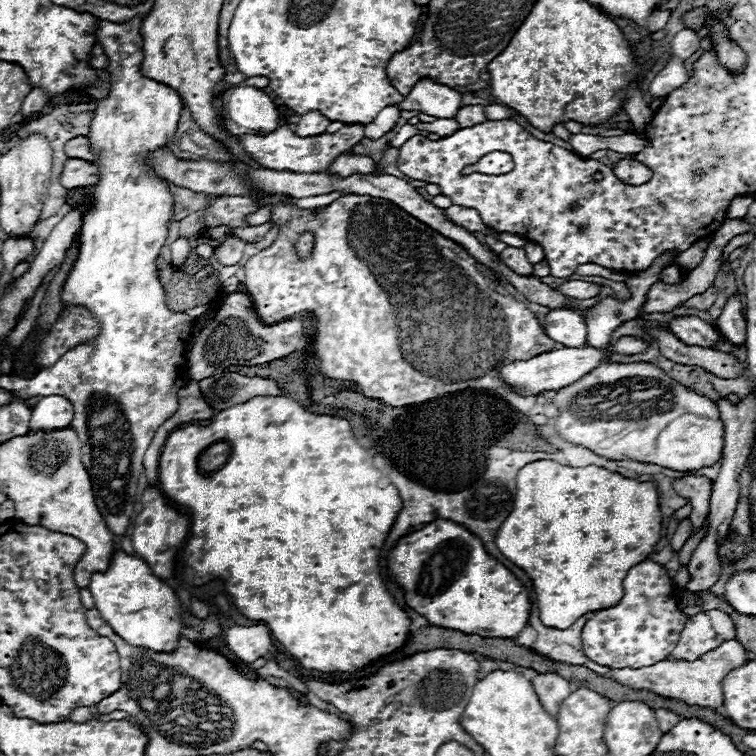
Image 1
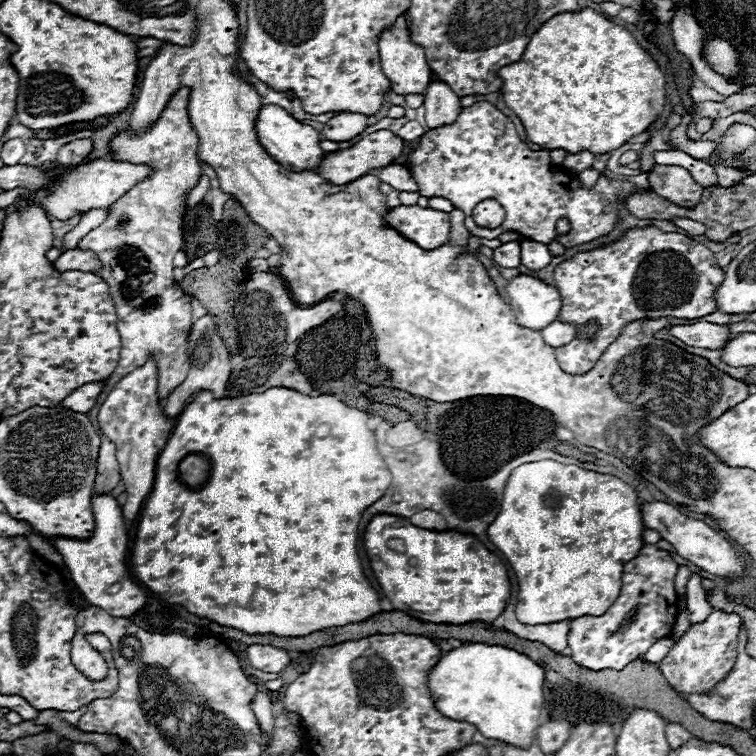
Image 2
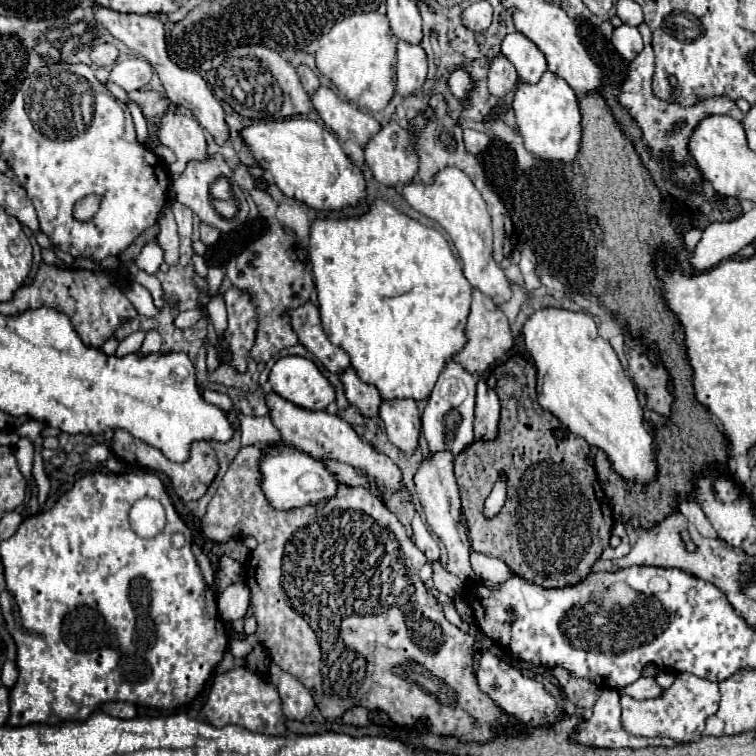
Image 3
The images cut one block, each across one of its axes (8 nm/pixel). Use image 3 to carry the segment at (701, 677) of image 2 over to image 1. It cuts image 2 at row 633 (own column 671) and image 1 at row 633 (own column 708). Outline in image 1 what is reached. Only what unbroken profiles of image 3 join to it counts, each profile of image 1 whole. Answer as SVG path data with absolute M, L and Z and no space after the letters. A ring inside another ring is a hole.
M696 614L692 616L678 640L678 646L672 650L672 658L682 658L682 660L696 660L702 654L718 648L724 640L718 638L710 624L708 614Z

